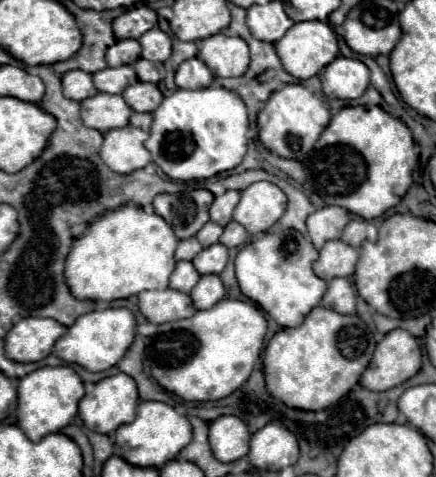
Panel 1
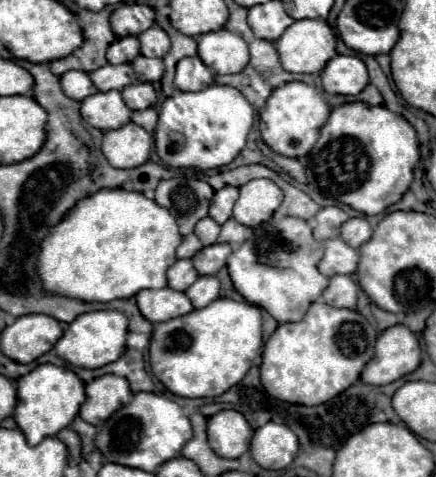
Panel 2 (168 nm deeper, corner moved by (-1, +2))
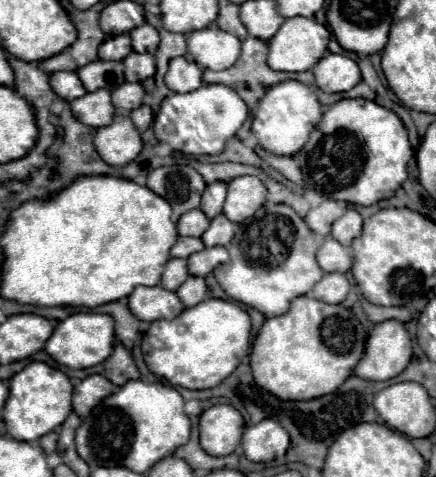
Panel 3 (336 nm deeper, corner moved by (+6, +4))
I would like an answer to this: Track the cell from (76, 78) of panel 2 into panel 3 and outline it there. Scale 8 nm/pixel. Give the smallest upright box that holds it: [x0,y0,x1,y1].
[50,72,86,102]

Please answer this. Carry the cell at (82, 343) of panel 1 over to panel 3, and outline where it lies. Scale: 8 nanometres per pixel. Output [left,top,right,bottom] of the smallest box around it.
[46,312,114,368]

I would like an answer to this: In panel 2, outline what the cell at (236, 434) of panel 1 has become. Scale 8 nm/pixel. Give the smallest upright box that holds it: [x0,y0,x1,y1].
[207,410,251,458]

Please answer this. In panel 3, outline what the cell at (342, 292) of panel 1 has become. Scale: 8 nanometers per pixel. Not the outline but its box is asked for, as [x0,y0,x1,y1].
[310,272,350,304]

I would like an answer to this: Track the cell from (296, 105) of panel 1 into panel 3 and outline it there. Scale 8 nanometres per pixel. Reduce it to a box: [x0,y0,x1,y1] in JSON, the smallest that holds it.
[252,80,322,156]

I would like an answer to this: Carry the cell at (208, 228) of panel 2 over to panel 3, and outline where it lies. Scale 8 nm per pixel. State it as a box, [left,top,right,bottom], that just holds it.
[178,210,210,238]

